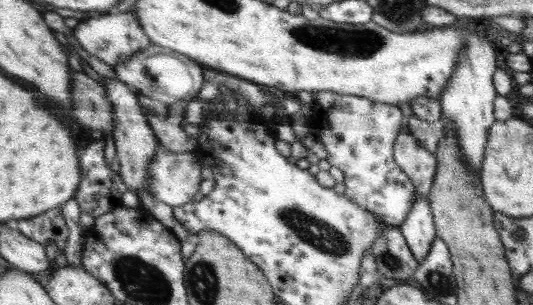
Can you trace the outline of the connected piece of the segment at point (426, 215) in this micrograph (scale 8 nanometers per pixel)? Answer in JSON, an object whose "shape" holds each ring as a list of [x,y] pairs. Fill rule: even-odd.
{"shape":[[[416,193],[416,204],[402,224],[399,224],[415,259],[422,261],[436,238],[434,213],[429,198]]]}

